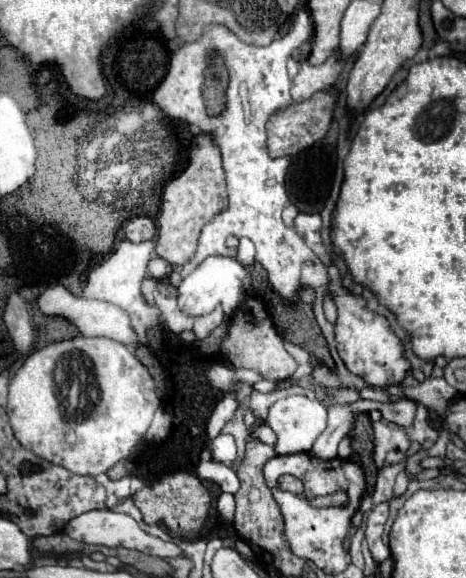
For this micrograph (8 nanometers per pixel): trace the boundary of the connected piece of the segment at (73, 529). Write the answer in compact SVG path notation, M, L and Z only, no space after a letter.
M93 509L93 511L85 511L77 517L73 517L73 521L69 521L69 525L65 525L65 533L77 541L85 541L91 545L105 545L105 547L127 547L127 549L137 549L141 553L147 555L157 555L157 557L179 557L181 549L171 543L171 541L163 541L159 537L153 537L149 533L145 533L139 523L125 513L117 513L113 509Z

